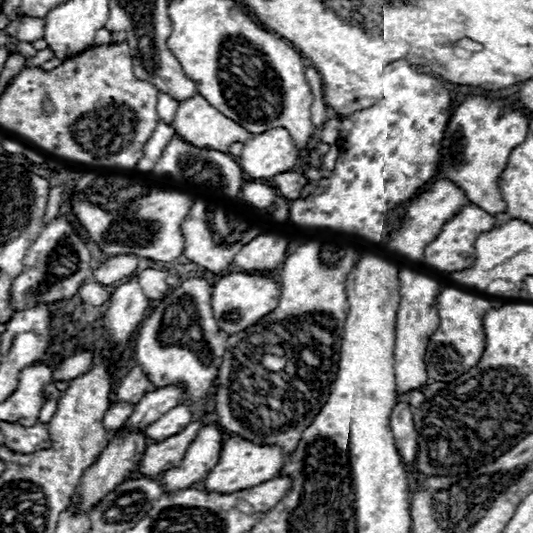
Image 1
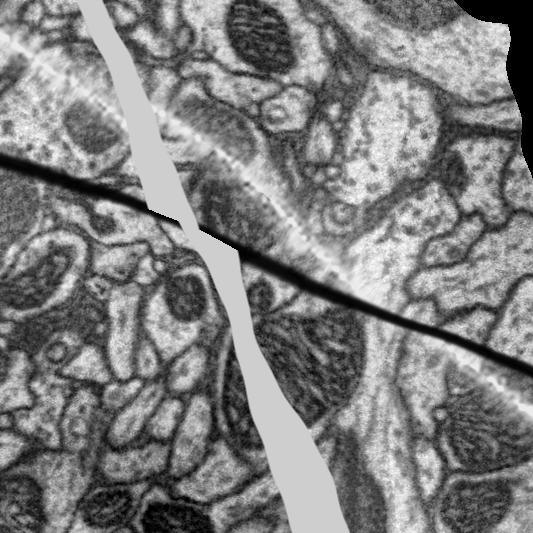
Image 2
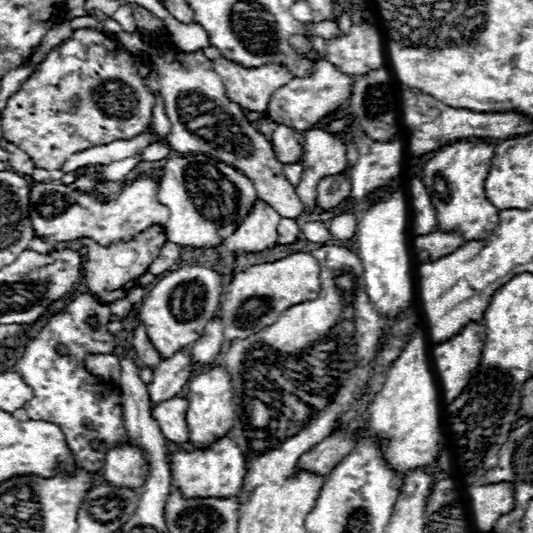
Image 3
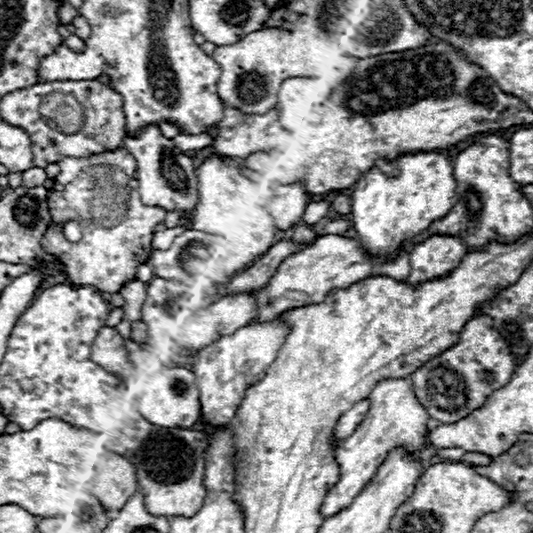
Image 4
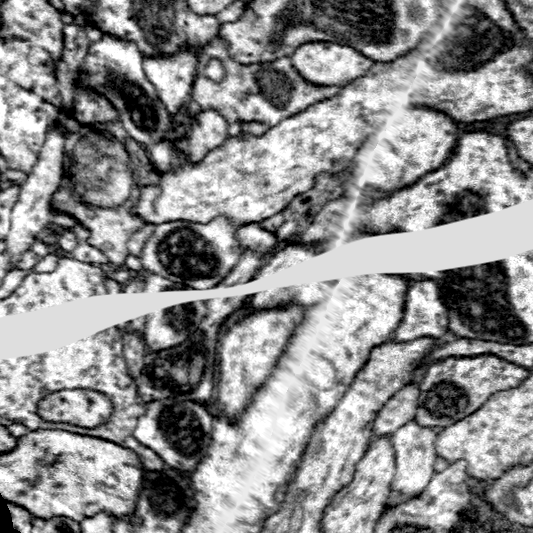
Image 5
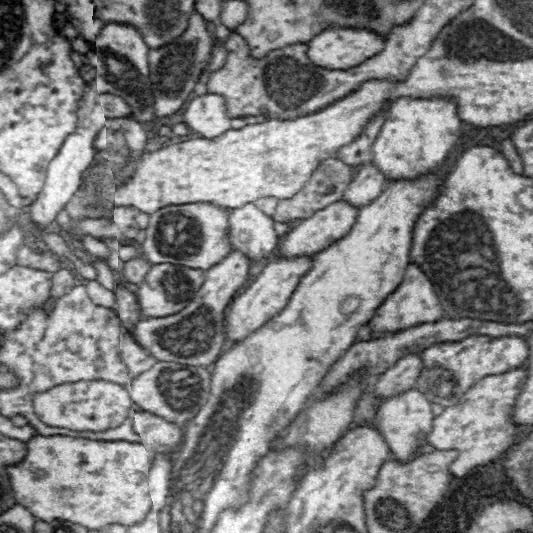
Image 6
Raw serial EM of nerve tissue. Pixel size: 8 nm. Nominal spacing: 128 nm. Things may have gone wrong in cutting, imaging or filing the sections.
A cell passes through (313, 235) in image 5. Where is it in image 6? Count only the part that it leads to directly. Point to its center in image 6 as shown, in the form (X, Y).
(369, 184)

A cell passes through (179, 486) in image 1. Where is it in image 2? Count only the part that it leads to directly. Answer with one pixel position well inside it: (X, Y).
(191, 441)

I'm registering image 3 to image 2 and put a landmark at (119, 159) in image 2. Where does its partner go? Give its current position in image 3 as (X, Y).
(139, 134)

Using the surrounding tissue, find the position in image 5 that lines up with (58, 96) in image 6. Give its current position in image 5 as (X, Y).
(46, 60)

